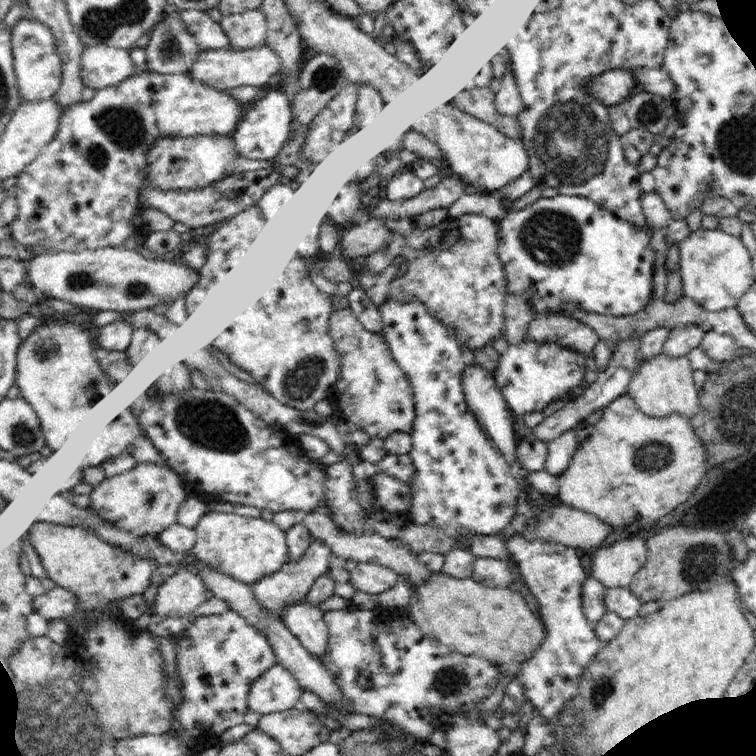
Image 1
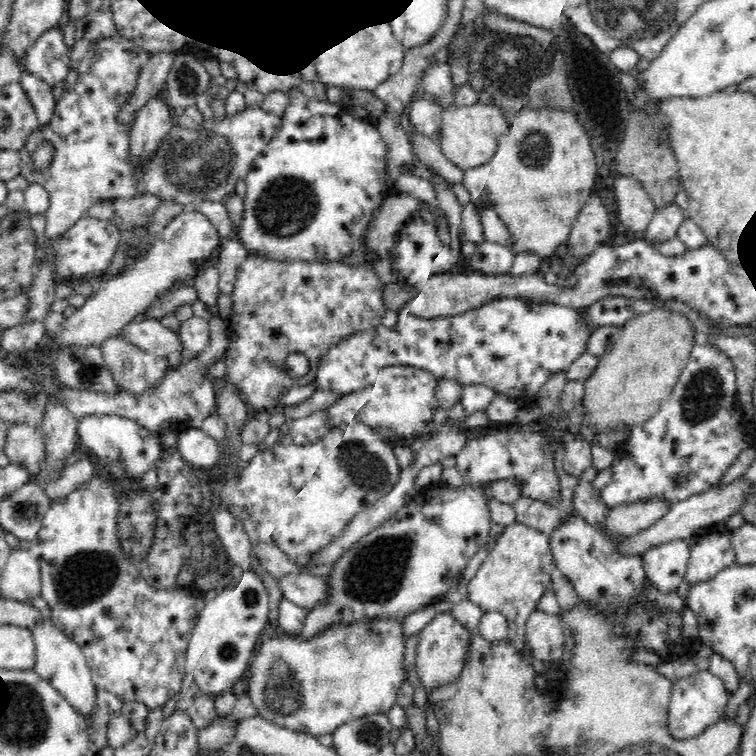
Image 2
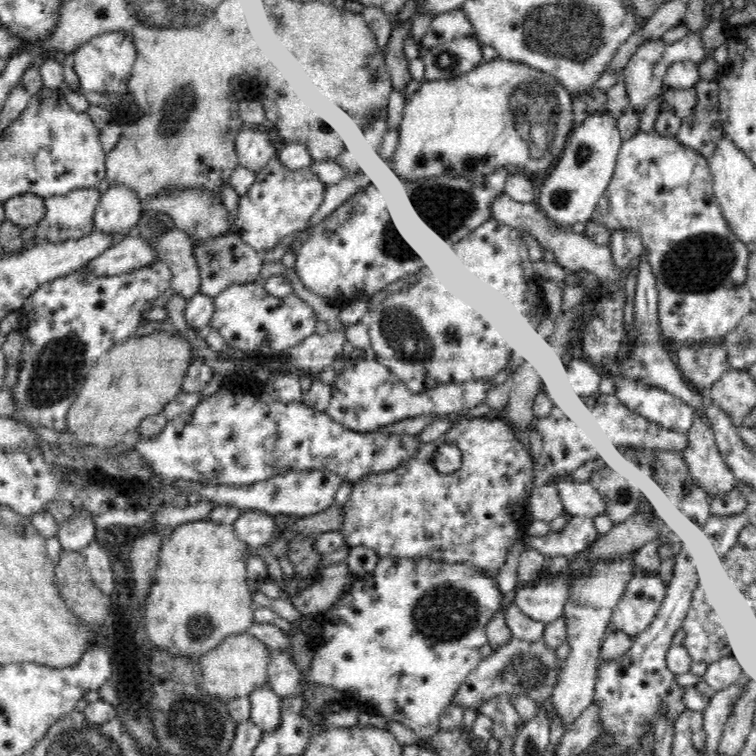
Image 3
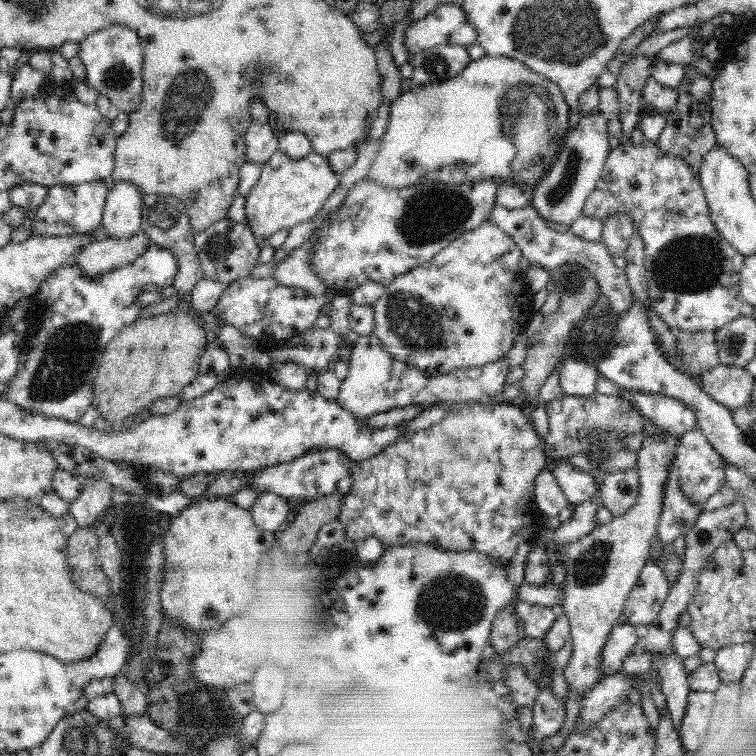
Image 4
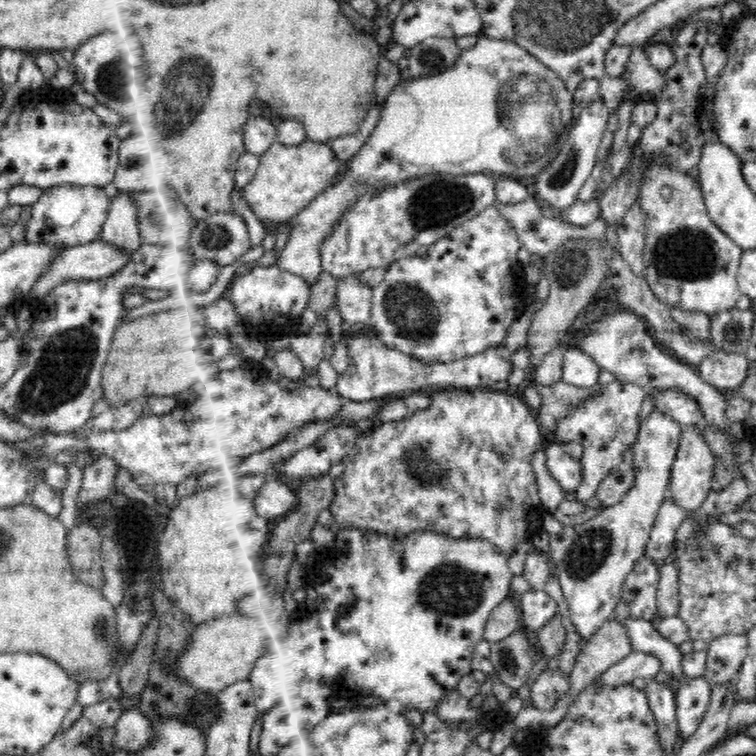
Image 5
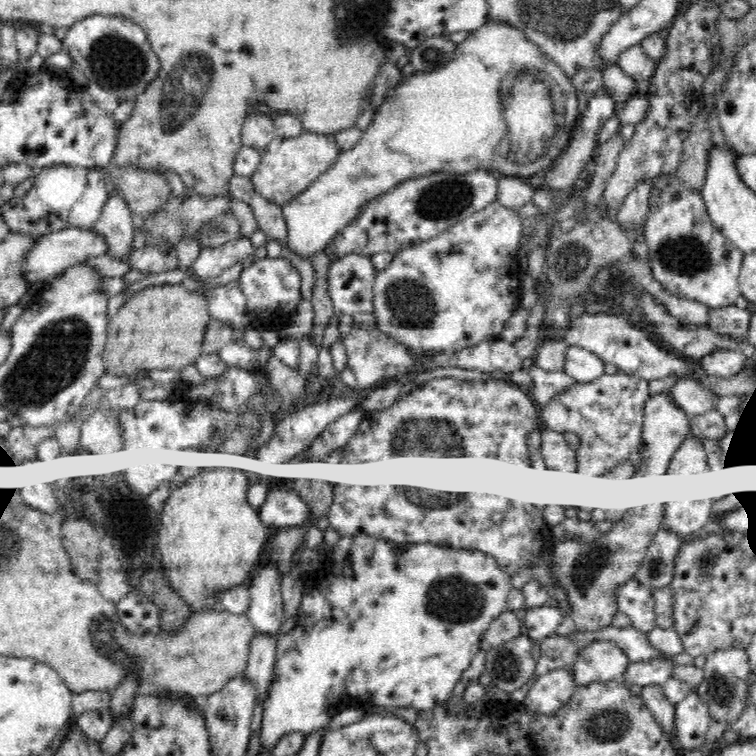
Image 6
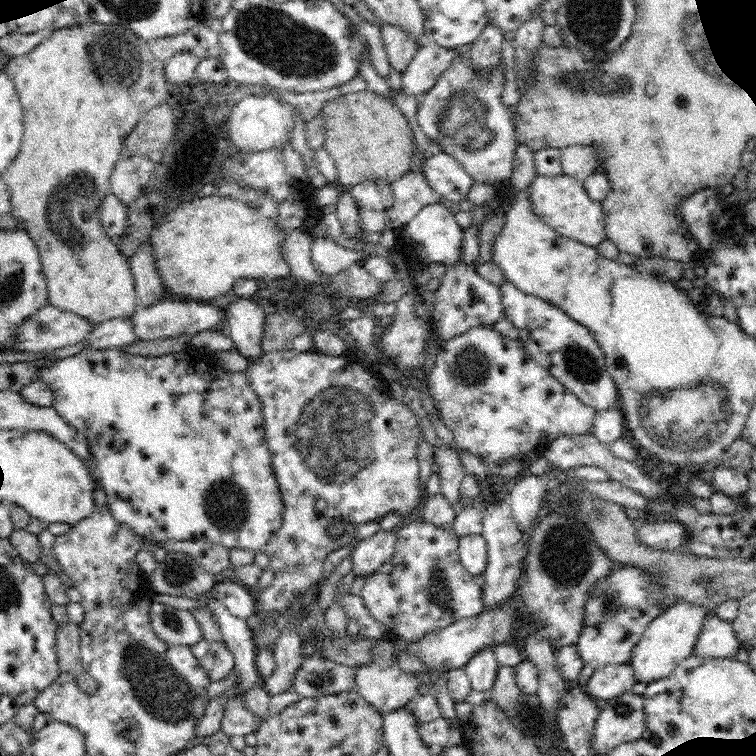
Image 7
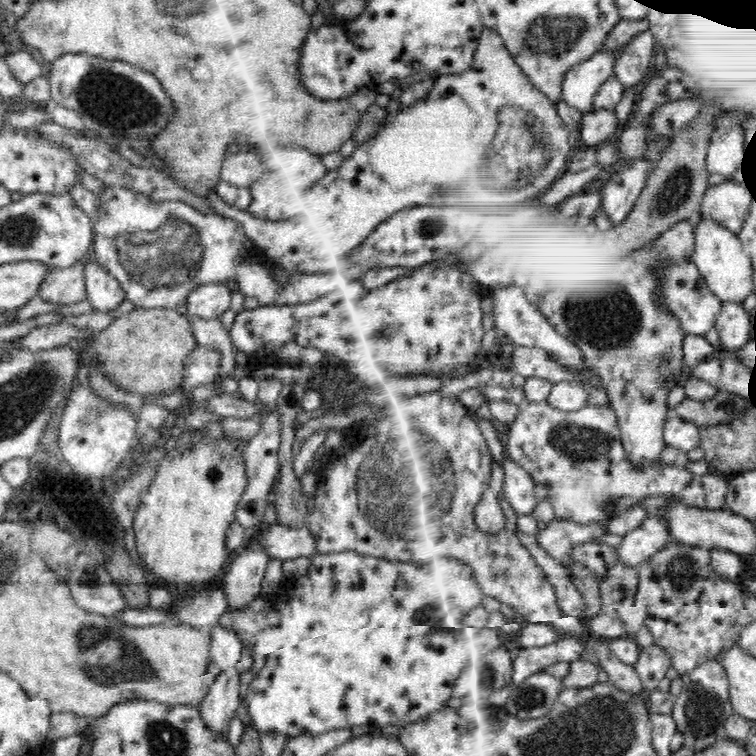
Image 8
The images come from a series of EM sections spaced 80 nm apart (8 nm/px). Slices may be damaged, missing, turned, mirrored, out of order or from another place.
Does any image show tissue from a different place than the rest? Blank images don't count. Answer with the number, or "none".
none

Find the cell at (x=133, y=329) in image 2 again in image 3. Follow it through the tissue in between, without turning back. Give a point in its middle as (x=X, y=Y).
(x=581, y=500)

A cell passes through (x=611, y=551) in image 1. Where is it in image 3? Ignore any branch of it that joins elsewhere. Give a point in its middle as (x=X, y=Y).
(x=99, y=565)

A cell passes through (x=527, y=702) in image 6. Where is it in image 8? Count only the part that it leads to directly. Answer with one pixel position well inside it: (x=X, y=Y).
(x=535, y=698)

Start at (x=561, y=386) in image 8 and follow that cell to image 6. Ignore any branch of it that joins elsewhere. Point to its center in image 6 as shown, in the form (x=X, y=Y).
(x=583, y=365)

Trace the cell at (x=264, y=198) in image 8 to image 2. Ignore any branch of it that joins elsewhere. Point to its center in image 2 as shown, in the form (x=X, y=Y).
(x=510, y=580)

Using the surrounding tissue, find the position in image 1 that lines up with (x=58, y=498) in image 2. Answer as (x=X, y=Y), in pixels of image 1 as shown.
(x=191, y=84)

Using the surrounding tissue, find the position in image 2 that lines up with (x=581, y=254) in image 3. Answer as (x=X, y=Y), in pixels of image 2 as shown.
(x=208, y=575)

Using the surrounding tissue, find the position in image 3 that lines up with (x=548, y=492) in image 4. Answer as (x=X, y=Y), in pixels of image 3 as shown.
(x=541, y=497)

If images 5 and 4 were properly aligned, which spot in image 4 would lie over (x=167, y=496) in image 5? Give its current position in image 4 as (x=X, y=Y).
(x=165, y=490)

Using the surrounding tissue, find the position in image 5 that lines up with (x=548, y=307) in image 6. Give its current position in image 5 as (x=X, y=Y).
(x=546, y=307)

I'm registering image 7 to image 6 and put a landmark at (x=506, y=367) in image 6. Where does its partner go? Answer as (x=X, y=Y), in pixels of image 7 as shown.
(x=436, y=481)

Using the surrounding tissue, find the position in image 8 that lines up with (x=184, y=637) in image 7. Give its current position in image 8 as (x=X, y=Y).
(x=549, y=701)

